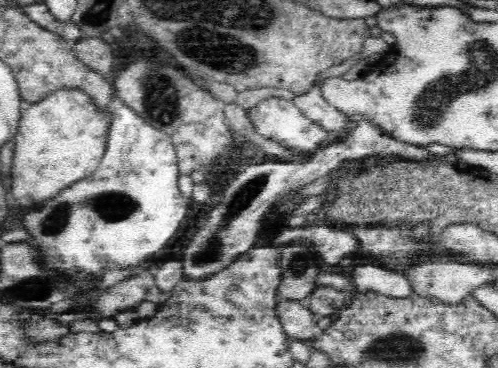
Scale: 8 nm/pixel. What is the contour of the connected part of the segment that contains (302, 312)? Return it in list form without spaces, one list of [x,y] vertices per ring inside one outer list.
[[[298,301],[277,302],[275,311],[283,331],[291,340],[299,339],[306,342],[321,333],[320,327],[316,325],[316,314],[310,312]]]

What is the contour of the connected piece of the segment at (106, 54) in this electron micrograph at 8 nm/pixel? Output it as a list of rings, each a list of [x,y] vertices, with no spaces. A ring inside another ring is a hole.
[[[83,37],[71,44],[82,62],[99,73],[106,73],[114,66],[114,56],[110,45],[100,37]]]

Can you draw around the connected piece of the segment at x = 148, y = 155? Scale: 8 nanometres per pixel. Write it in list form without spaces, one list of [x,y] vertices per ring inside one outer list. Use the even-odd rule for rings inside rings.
[[[128,103],[120,104],[108,110],[106,146],[98,169],[48,199],[42,208],[34,208],[24,224],[34,240],[43,246],[50,265],[92,274],[102,274],[108,262],[122,268],[137,268],[142,265],[138,262],[148,260],[154,250],[164,246],[186,213],[187,198],[178,188],[179,175],[172,137],[146,121]]]

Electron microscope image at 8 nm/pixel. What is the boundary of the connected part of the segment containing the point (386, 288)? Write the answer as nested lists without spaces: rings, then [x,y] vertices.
[[[361,264],[356,265],[352,276],[358,291],[370,289],[394,297],[403,297],[413,291],[412,283],[404,274],[404,269]]]

